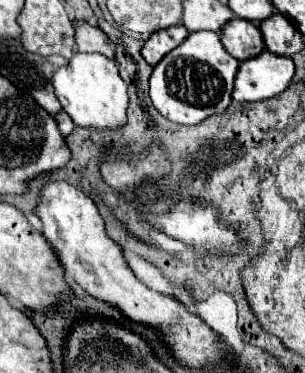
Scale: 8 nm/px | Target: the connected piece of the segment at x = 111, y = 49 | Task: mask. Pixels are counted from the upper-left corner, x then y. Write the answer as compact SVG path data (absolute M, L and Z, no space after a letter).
M89 23L75 25L75 43L81 53L101 53L107 59L115 59L115 43L99 29Z

